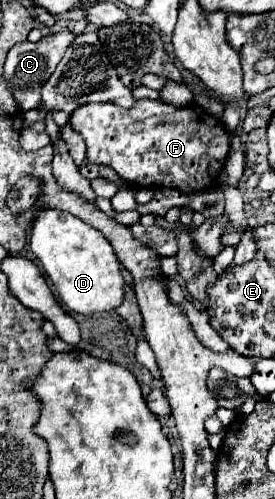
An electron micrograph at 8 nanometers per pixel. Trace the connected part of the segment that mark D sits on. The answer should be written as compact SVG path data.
M43 208L31 222L29 234L31 252L41 260L47 276L55 284L61 300L69 310L79 314L93 314L115 310L121 304L125 284L121 276L121 262L117 260L109 240L99 230L85 224L81 218L71 216L69 212Z

